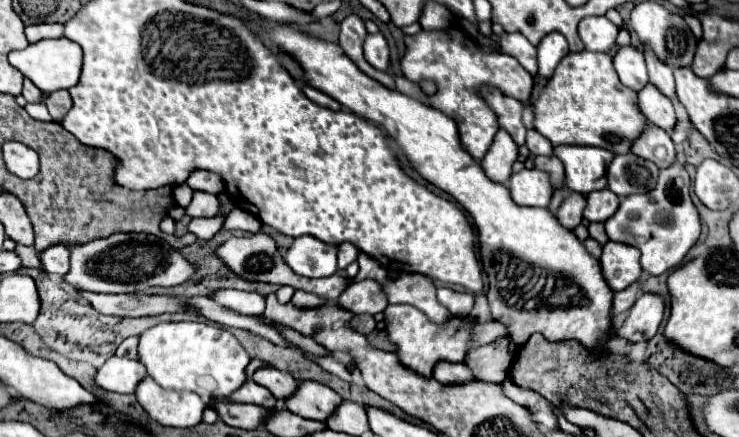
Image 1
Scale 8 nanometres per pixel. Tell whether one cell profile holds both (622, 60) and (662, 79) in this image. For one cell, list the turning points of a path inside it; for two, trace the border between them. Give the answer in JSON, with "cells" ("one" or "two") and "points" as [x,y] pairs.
{"cells":"two","points":[[643,52],[645,54],[647,71],[649,74],[649,83]]}

